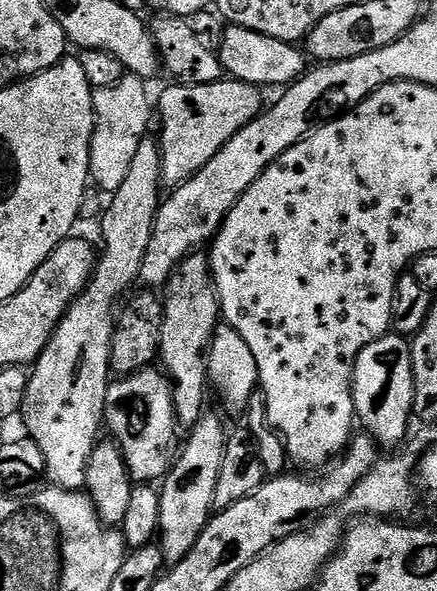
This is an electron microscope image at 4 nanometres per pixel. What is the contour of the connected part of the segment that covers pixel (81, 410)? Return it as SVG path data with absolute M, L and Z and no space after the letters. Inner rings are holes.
M148 135L141 143L141 147L137 147L137 156L133 158L133 163L129 166L129 176L125 178L125 183L121 183L121 187L116 193L110 194L107 205L107 214L103 217L103 249L98 254L95 262L95 274L91 276L91 282L85 286L83 293L69 307L69 311L61 319L61 323L55 328L55 334L52 335L50 343L45 347L45 351L40 355L38 361L34 362L33 372L27 379L27 394L23 400L23 408L21 410L21 418L23 417L23 425L27 428L26 436L37 443L37 447L41 447L41 455L45 455L45 467L47 468L47 481L52 486L61 489L82 490L87 483L87 464L93 455L97 442L100 440L101 430L104 428L103 412L105 411L105 399L107 398L107 386L112 380L111 372L111 341L113 339L113 331L117 320L116 309L120 304L119 296L130 287L135 285L139 280L139 272L144 262L145 253L149 248L150 236L153 235L155 216L157 216L161 204L161 193L159 195L159 185L164 184L163 180L163 152L159 149L158 140L154 136Z

